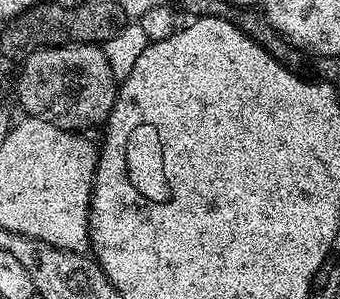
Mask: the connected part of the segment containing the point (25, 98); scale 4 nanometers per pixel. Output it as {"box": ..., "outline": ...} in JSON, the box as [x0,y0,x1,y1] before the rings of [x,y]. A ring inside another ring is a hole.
{"box":[17,44,119,134],"outline":[[[60,44],[54,48],[40,48],[39,50],[35,50],[35,54],[31,54],[26,60],[20,61],[19,68],[21,68],[21,73],[17,76],[17,100],[21,103],[22,113],[24,113],[25,116],[39,118],[43,122],[51,122],[51,126],[59,126],[68,132],[80,132],[85,134],[90,131],[88,128],[93,128],[96,124],[98,124],[98,126],[104,125],[109,119],[109,112],[113,108],[119,87],[118,80],[113,76],[113,64],[111,60],[105,57],[105,51],[106,49],[104,47],[95,44]]]}

